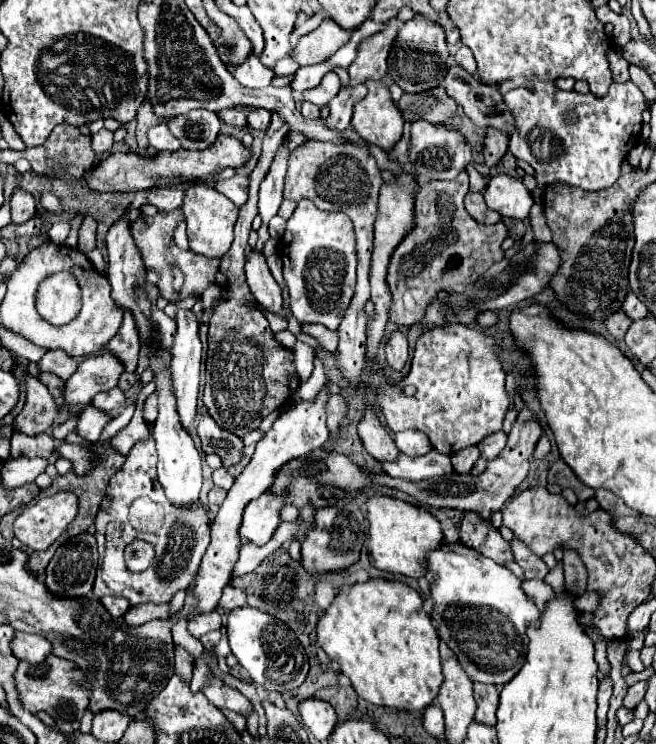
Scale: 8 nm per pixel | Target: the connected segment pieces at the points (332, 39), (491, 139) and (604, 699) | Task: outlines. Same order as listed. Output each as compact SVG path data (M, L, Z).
M326 18L316 30L300 36L298 44L290 52L290 58L298 66L310 66L314 62L324 62L334 52L338 52L338 48L342 48L352 38L352 34L354 30L344 30L342 26L336 26L332 18Z
M486 130L484 158L490 168L500 162L500 158L506 154L506 150L508 150L508 134L500 134L500 130Z
M606 676L600 682L600 690L598 690L598 726L606 724L606 712L608 712L610 696L612 696L612 680L610 680L610 676Z

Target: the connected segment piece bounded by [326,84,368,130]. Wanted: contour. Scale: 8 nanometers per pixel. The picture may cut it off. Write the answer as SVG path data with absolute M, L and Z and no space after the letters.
M348 86L348 88L340 88L340 92L330 100L330 116L326 118L330 128L336 130L344 130L350 126L350 118L352 118L352 106L356 100L366 96L366 86Z

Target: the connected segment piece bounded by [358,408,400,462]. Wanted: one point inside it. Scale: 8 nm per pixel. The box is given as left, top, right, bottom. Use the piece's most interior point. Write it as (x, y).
(376, 440)

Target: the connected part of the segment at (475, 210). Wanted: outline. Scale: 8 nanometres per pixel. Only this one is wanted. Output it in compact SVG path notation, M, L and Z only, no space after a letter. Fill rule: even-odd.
M468 192L466 194L466 210L470 212L470 216L474 220L478 220L480 224L496 224L500 222L500 214L496 214L494 210L488 210L488 206L484 204L484 198L480 194L474 194L474 192Z

